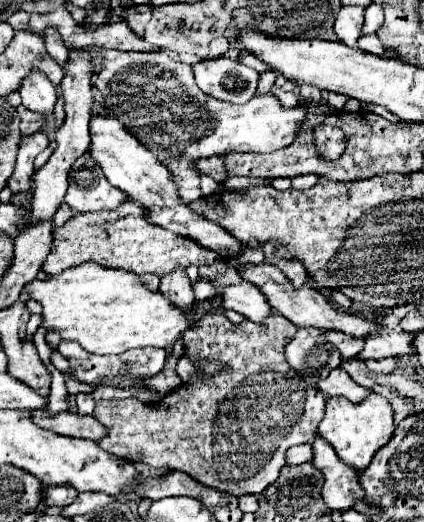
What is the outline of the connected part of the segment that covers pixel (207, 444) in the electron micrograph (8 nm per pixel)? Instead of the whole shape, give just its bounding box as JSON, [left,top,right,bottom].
[93,312,325,496]

